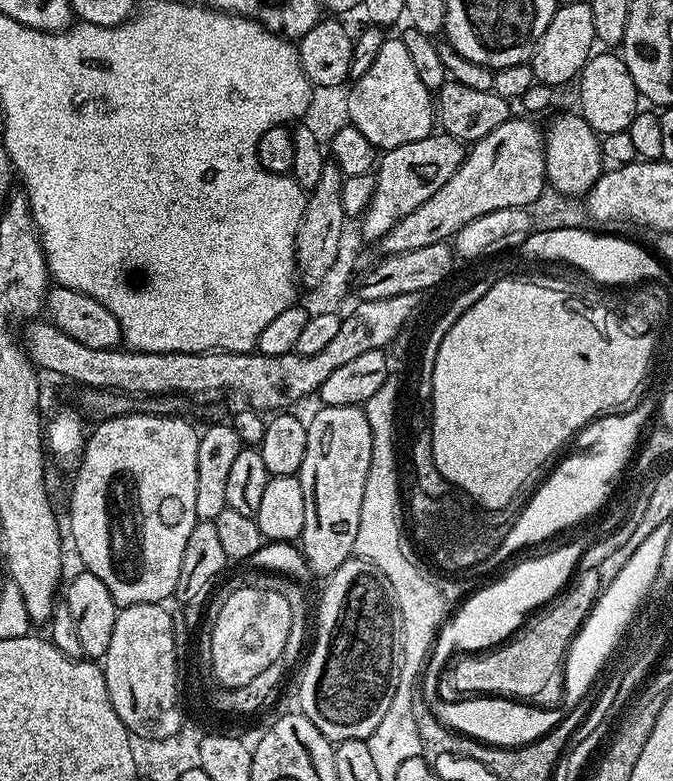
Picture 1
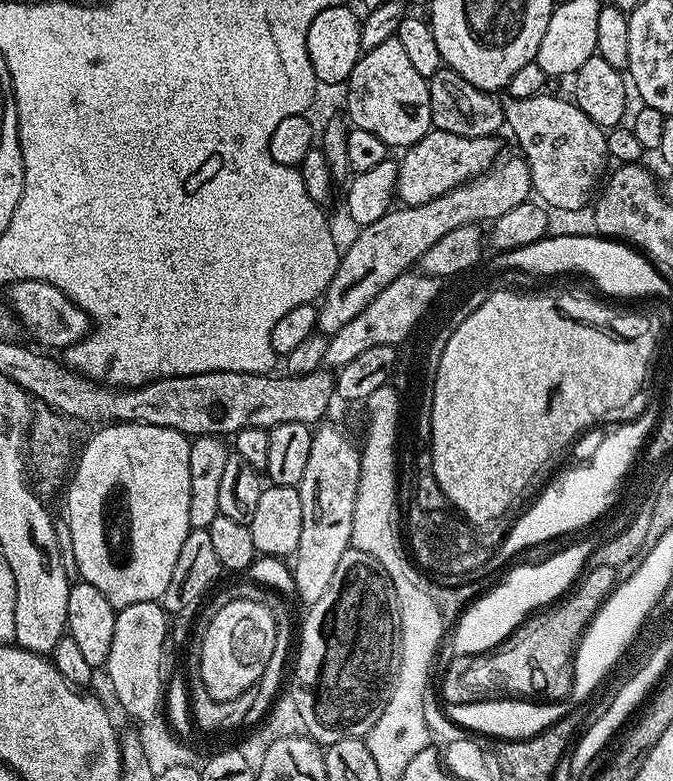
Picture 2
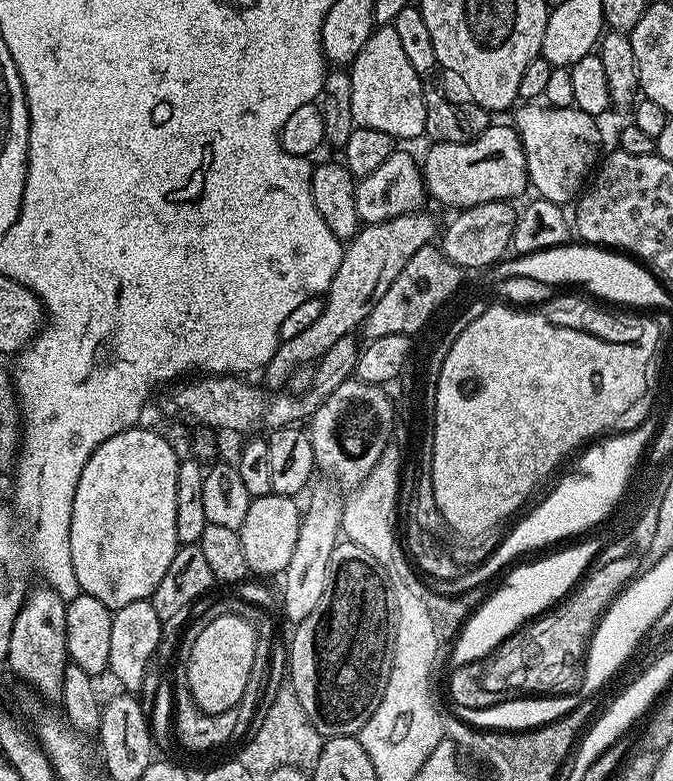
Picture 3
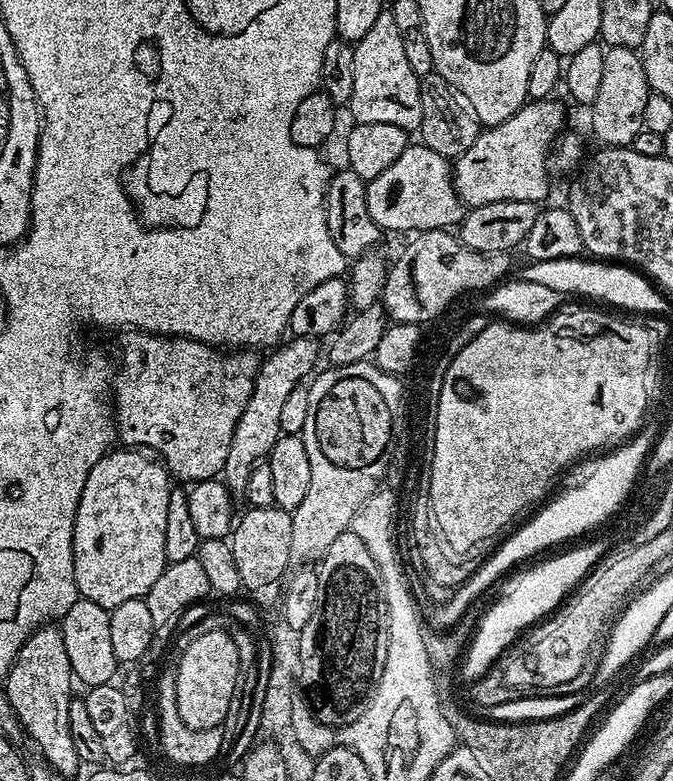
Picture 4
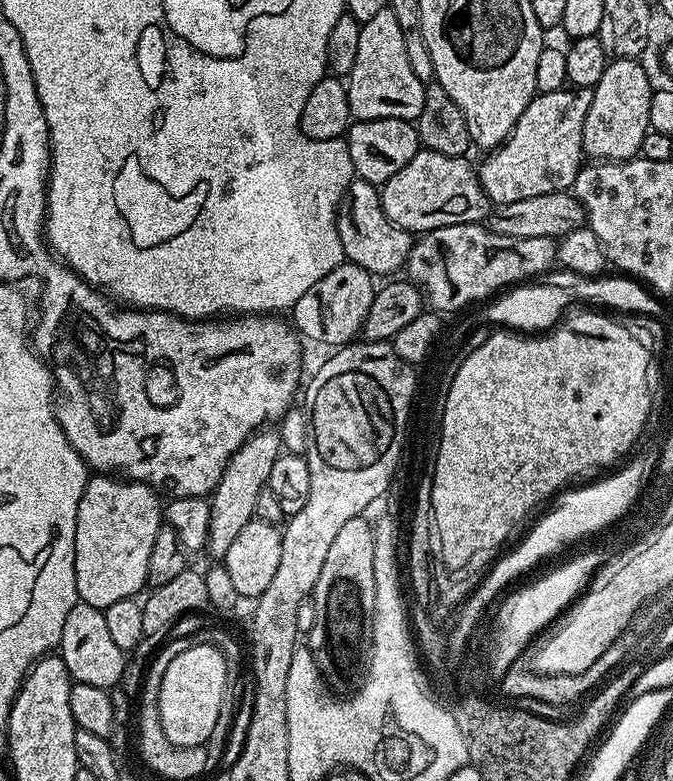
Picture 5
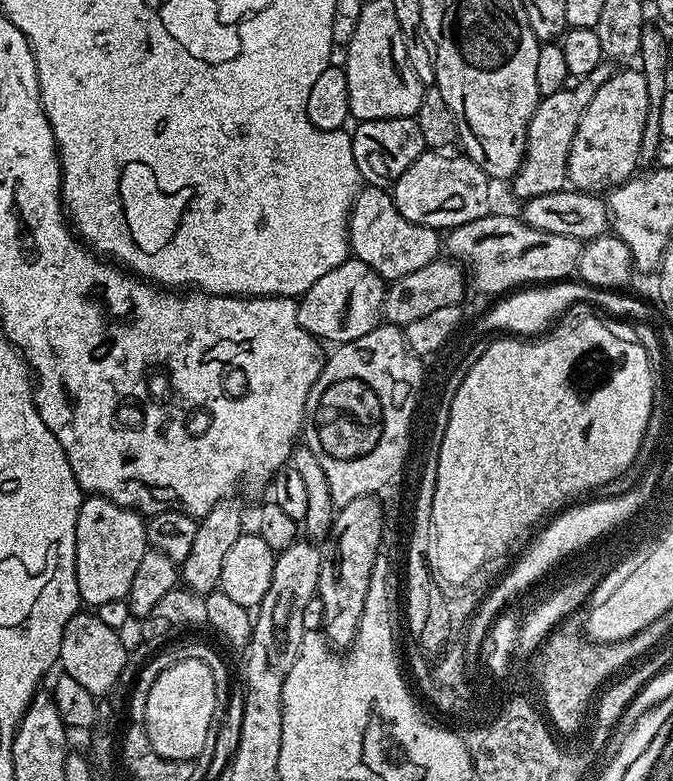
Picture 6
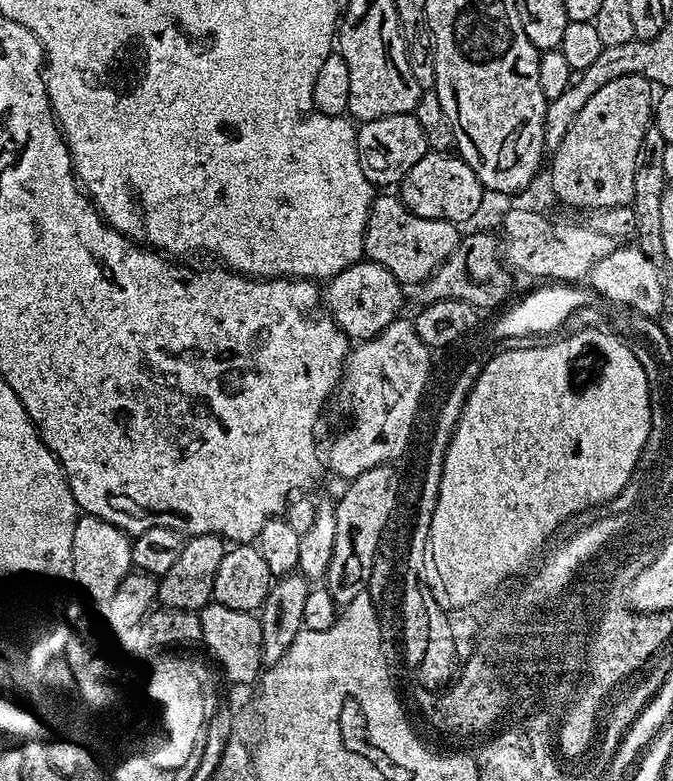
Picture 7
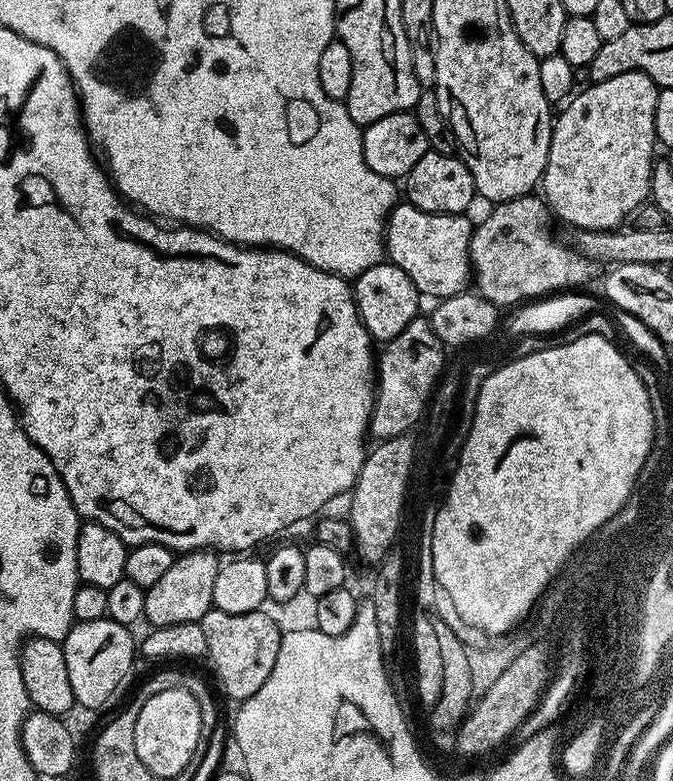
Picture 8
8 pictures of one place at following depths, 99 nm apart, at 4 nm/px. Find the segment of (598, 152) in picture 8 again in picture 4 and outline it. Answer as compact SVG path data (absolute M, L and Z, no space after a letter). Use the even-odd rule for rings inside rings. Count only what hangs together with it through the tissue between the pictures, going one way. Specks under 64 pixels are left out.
M608 48L604 53L602 86L598 98L590 105L592 132L601 145L627 148L638 138L644 126L646 98L650 94L644 62L635 48Z

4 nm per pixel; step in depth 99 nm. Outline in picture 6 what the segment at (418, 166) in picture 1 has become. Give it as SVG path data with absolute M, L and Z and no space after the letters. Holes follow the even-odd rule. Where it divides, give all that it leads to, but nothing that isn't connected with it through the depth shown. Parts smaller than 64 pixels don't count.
M601 62L594 70L590 70L590 74L579 77L571 86L541 99L540 105L530 118L524 161L510 181L510 187L518 201L525 202L539 195L554 194L566 188L570 142L574 142L576 127L586 106L590 106L590 98L594 98L594 94L598 94L601 86L612 77L613 69L607 66L609 67L607 63Z

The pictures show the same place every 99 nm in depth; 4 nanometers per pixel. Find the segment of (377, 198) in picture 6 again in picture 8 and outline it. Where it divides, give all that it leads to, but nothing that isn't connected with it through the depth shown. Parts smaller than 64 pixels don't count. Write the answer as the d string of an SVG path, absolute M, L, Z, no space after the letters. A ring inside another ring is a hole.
M407 202L397 203L392 213L388 215L388 223L384 226L384 246L387 259L398 270L402 270L414 282L414 286L420 292L421 297L436 296L456 296L465 291L470 284L470 265L468 262L468 251L472 241L473 221L468 221L469 217L464 214L438 214L437 212L427 212L418 210Z

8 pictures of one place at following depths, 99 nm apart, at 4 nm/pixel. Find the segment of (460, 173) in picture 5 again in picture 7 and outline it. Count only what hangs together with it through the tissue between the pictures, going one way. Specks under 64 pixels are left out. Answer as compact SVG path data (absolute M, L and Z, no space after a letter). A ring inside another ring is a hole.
M429 150L410 170L405 174L403 180L398 185L398 195L403 200L404 205L414 214L422 218L438 218L439 220L448 220L454 225L463 225L463 220L468 220L480 208L480 203L486 197L486 189L480 185L474 170L459 155L446 152L434 152Z

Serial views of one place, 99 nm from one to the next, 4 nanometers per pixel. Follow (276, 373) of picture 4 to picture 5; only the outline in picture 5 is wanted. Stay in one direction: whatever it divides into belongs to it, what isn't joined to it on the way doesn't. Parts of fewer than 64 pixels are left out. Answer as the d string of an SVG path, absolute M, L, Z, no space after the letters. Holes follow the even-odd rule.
M265 426L242 445L230 458L222 478L216 483L216 491L210 496L210 534L208 535L207 555L212 555L213 561L223 561L226 550L234 543L234 538L256 515L258 494L270 478L270 470L274 470L274 462L281 455L282 445L279 431L275 427Z

